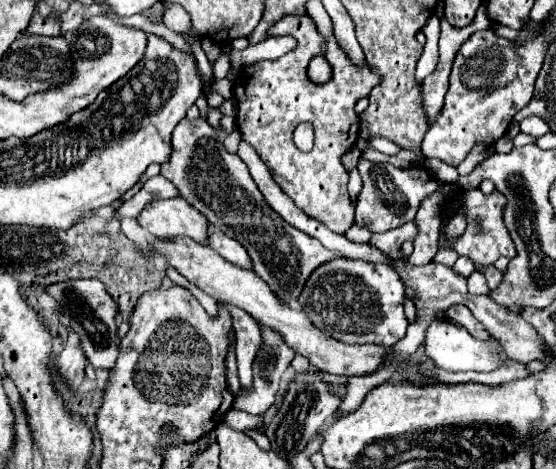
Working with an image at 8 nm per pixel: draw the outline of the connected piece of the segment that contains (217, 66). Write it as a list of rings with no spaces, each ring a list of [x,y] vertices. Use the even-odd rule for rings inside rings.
[[[226,46],[222,48],[222,52],[220,52],[220,56],[216,58],[216,62],[212,64],[212,70],[214,70],[214,77],[216,79],[224,79],[228,70],[230,70],[230,62],[226,60],[226,54],[224,54],[224,50],[226,50]]]

